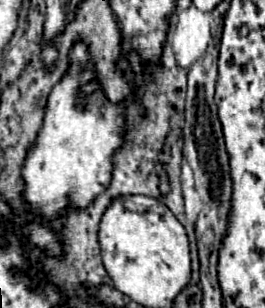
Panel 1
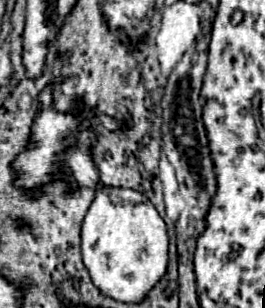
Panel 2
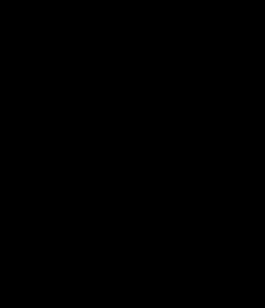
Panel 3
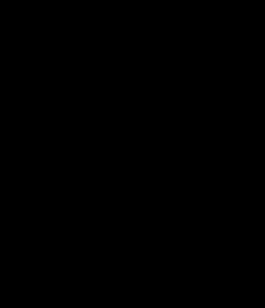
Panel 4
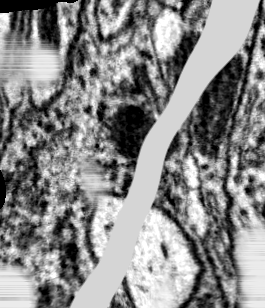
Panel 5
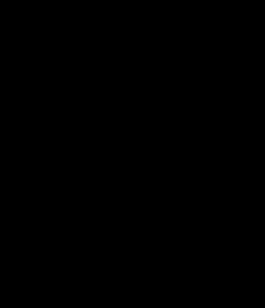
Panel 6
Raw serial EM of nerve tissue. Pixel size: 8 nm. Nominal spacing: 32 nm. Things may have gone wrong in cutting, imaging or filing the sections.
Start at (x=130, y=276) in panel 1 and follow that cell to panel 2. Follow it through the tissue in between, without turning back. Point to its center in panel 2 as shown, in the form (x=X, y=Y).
(x=125, y=240)

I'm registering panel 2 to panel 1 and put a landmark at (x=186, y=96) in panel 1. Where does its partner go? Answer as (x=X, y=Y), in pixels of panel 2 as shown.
(x=166, y=95)

